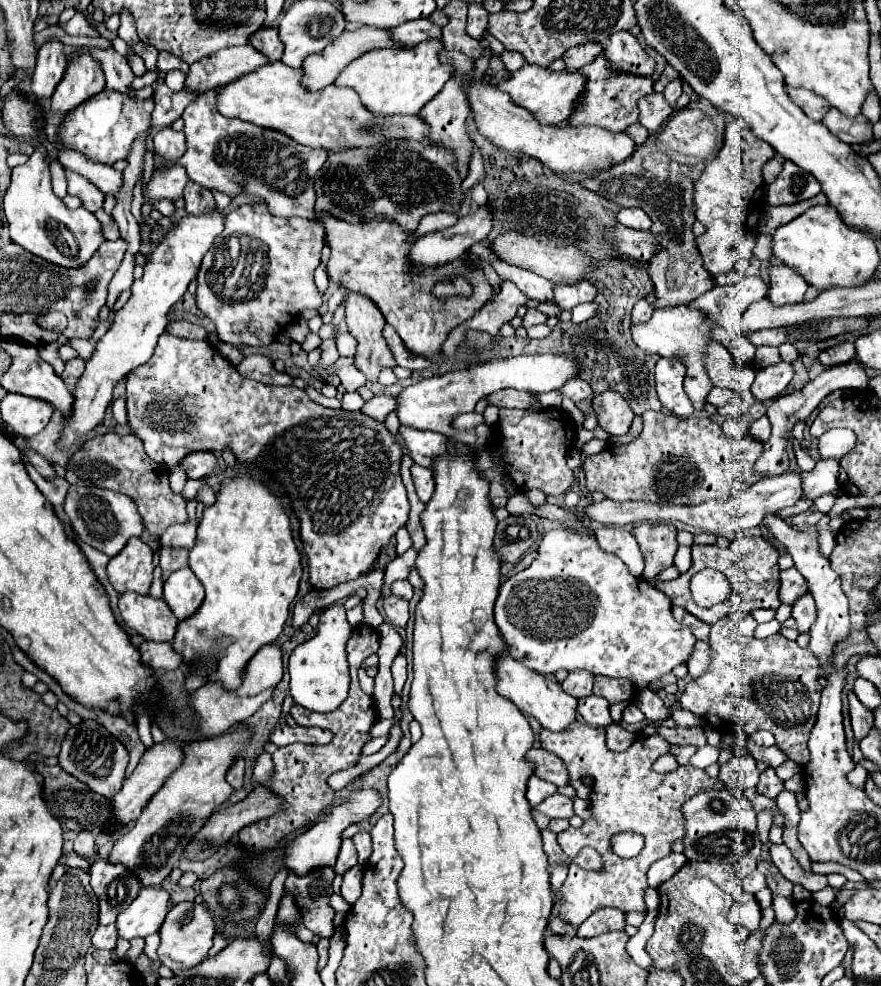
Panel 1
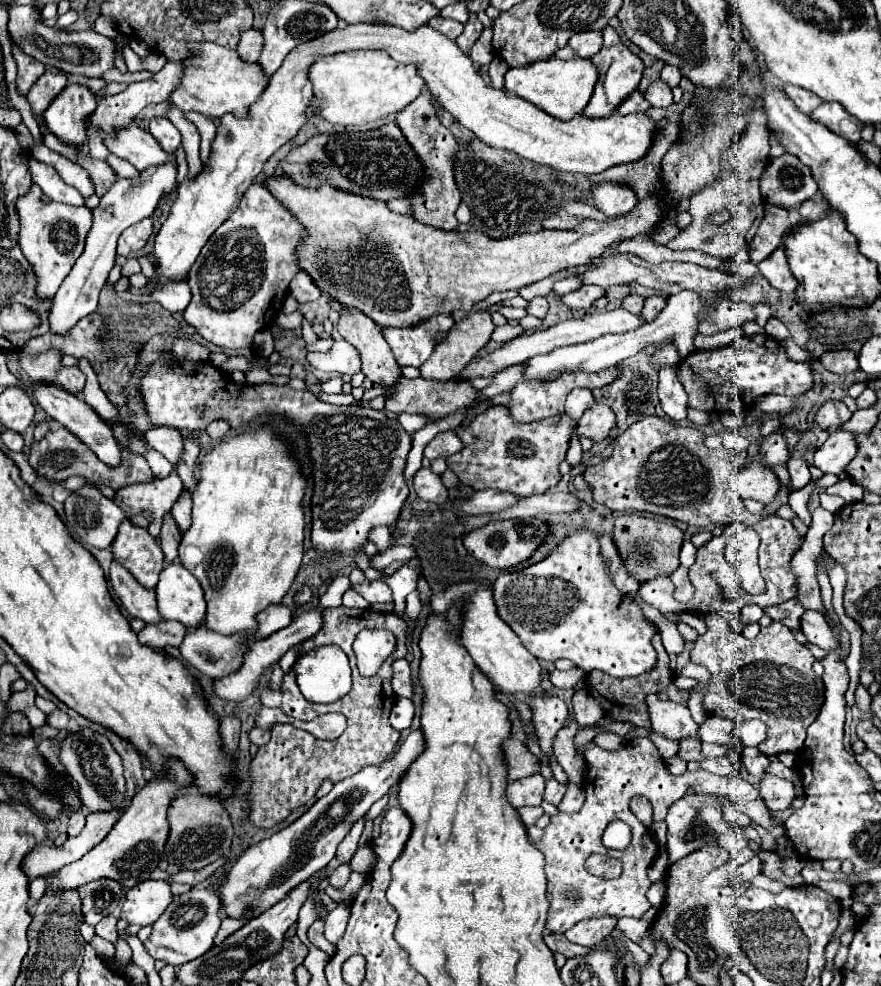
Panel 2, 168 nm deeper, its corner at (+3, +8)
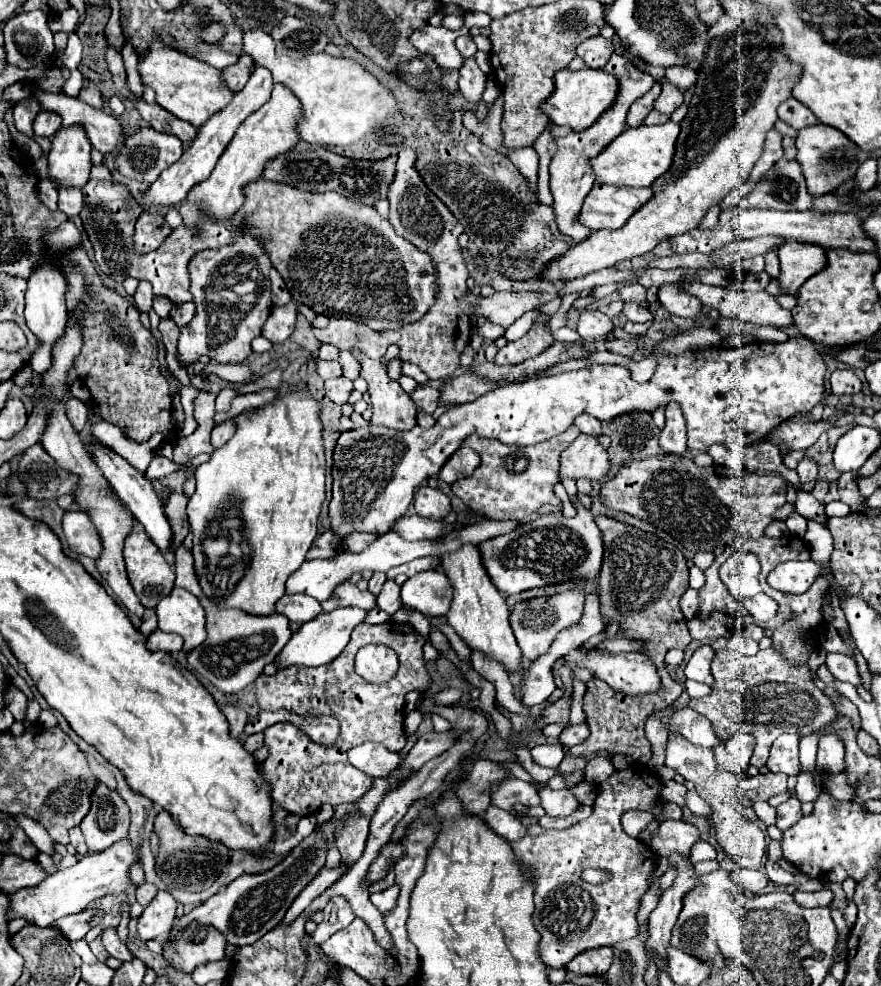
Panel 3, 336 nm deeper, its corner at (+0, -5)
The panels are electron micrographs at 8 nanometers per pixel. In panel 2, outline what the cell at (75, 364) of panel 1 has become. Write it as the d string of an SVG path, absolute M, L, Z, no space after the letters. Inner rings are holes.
M61 366L61 370L57 372L57 384L63 390L69 390L71 394L77 396L85 386L85 374L79 370L79 366L73 366L73 368Z

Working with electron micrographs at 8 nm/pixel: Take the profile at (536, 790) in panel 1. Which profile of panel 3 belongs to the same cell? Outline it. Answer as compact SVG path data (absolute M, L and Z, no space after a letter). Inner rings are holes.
M508 777L506 783L496 787L496 791L492 793L492 803L504 811L514 811L516 805L524 805L524 807L540 805L540 797L538 797L538 789L532 783L520 781L516 777Z

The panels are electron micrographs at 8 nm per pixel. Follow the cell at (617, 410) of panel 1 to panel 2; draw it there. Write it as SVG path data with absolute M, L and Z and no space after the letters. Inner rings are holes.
M597 402L593 408L585 410L581 416L575 434L579 438L589 438L593 442L601 442L609 436L609 430L615 426L615 414L605 402Z

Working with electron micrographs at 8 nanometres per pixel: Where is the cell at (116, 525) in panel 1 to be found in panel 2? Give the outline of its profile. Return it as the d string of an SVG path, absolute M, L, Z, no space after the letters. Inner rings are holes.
M85 486L65 500L65 516L79 540L95 548L109 548L125 514L97 488Z

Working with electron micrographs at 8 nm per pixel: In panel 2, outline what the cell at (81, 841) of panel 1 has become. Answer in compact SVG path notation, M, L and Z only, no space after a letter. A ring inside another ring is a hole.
M73 810L73 814L69 814L69 828L67 828L69 836L77 836L77 834L83 830L83 826L85 826L85 816L87 816L87 814L83 814L83 812L79 812L79 810Z

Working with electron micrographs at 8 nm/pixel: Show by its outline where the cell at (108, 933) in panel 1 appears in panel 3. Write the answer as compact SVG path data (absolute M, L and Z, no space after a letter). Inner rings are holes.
M106 927L106 929L104 929L104 933L102 933L102 943L104 943L106 951L108 951L112 957L116 957L116 959L120 959L120 961L132 959L132 953L130 953L128 947L120 941L120 937L118 937L118 933L116 933L114 927Z

